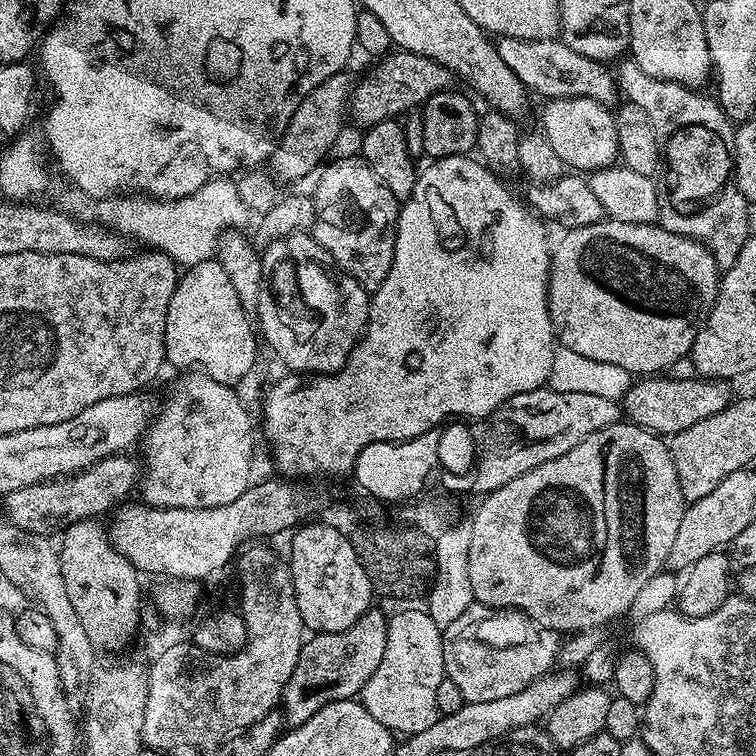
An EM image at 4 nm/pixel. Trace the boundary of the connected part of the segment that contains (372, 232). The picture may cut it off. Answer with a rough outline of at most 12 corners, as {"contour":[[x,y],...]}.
{"contour":[[356,154],[315,180],[310,235],[366,289],[394,262],[401,201]]}

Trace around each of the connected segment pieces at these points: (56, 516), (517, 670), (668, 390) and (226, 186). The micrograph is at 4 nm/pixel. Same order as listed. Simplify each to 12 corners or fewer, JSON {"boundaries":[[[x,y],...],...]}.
{"boundaries":[[[131,455],[3,497],[6,520],[55,537],[103,517],[142,480]],[[533,620],[520,648],[442,632],[446,679],[465,704],[526,690],[557,667],[561,633]],[[640,378],[622,412],[661,438],[730,407],[726,380]],[[232,178],[180,200],[100,198],[95,223],[191,266],[246,207]]]}

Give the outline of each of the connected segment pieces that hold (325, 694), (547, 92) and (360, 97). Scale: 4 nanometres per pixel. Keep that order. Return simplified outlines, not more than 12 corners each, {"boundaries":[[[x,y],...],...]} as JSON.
{"boundaries":[[[369,608],[304,641],[282,697],[300,725],[359,697],[386,652],[388,616]],[[495,37],[543,98],[611,105],[616,78],[563,40]],[[393,51],[350,97],[363,126],[396,120],[449,91],[422,54]]]}

